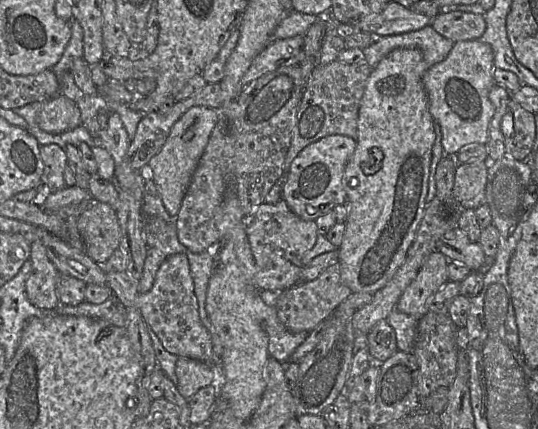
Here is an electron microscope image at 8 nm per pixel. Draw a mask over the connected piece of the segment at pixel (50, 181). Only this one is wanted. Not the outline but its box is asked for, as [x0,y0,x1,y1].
[40,144,68,194]

